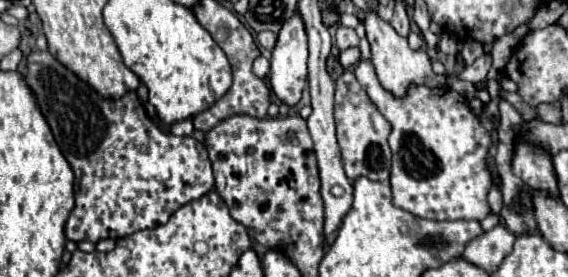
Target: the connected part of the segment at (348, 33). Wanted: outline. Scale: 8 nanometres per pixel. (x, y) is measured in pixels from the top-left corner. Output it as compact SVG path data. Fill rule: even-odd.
M338 26L338 30L336 30L336 46L338 46L338 50L346 50L346 48L358 46L358 44L360 44L360 38L356 36L356 32L352 28Z

